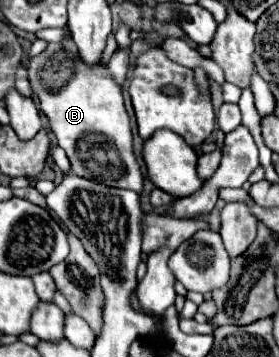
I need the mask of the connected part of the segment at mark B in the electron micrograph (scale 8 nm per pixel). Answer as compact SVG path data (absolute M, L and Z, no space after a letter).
M71 37L67 43L63 43L63 49L51 49L51 45L47 45L47 49L41 55L31 59L27 69L29 69L31 89L39 97L39 109L49 117L49 121L51 121L49 129L51 129L51 133L55 133L59 147L67 153L67 157L71 161L71 171L79 177L93 179L93 181L99 181L109 187L119 187L119 189L123 187L123 189L141 193L143 191L143 173L141 173L141 167L133 153L133 133L131 133L129 115L125 111L121 89L113 81L109 69L105 69L101 65L87 67L77 57L77 47L71 41Z

